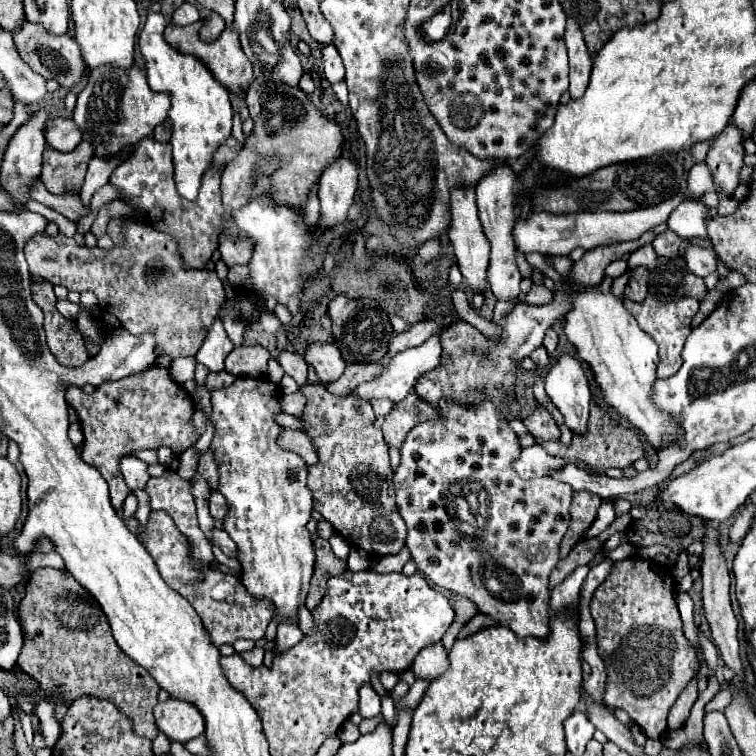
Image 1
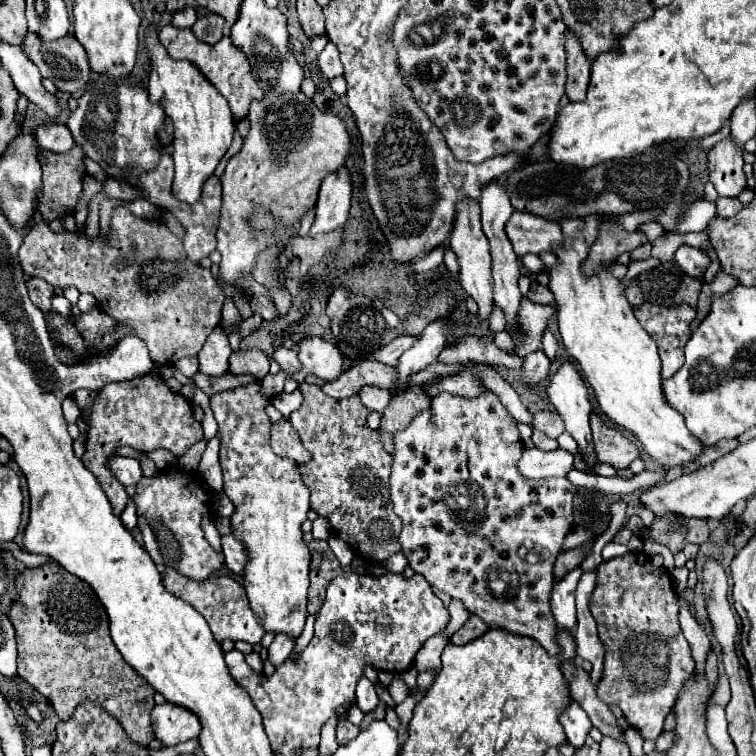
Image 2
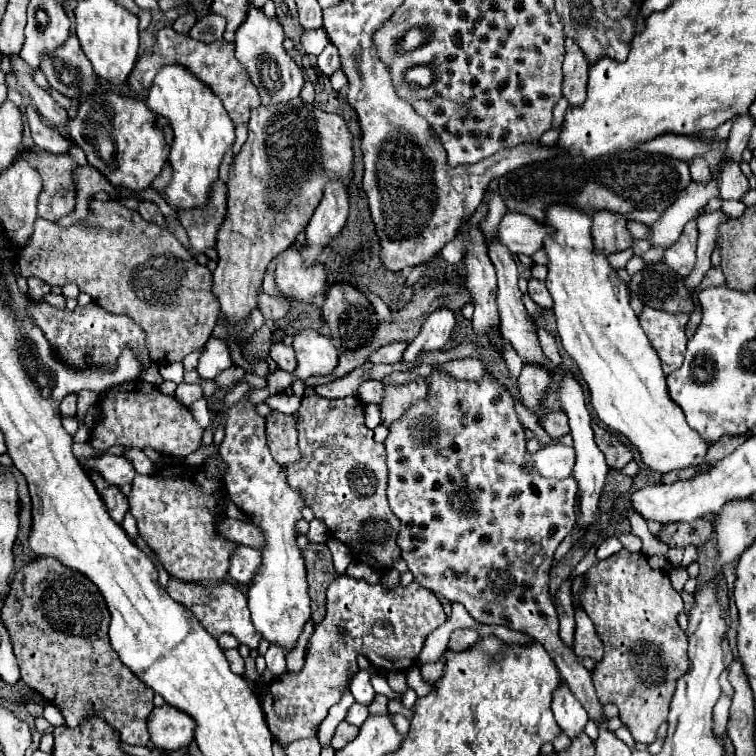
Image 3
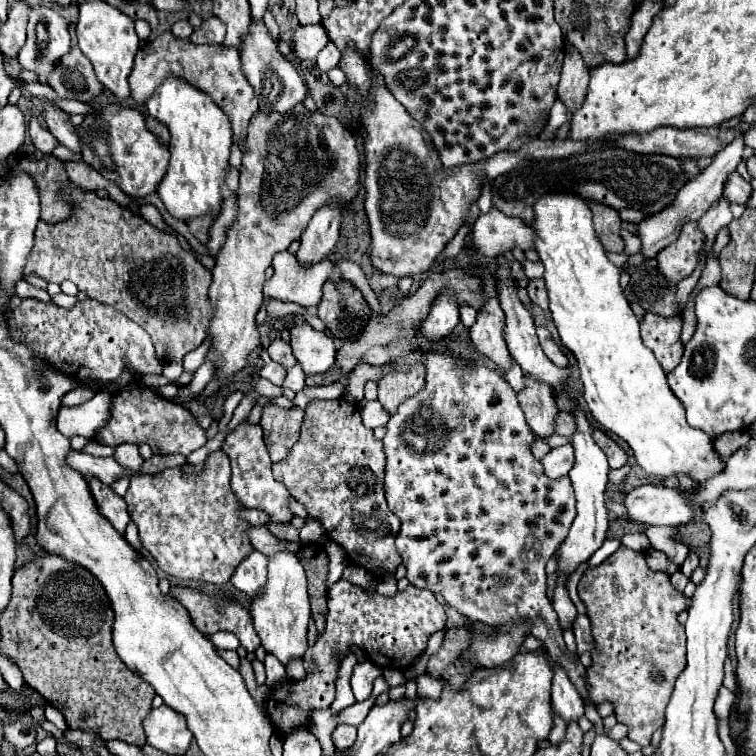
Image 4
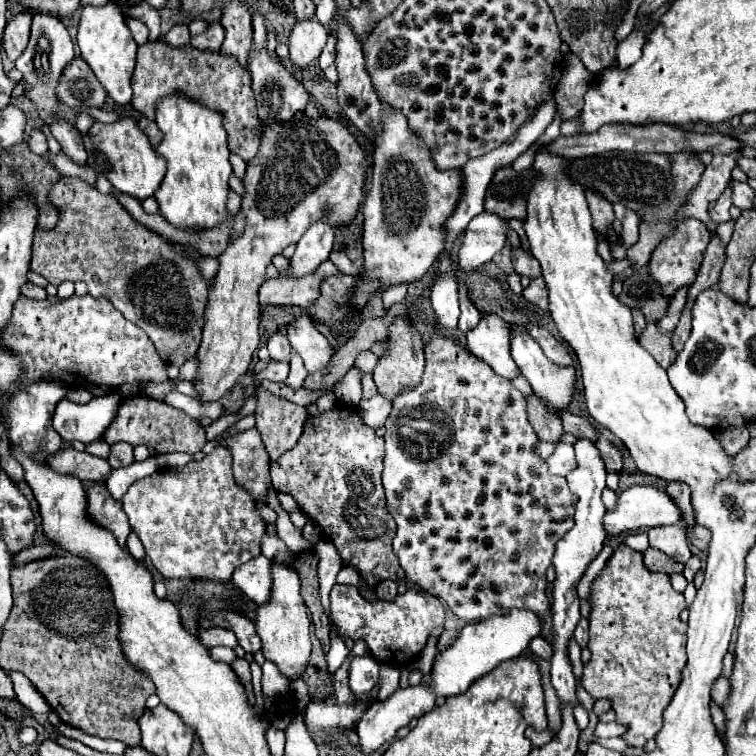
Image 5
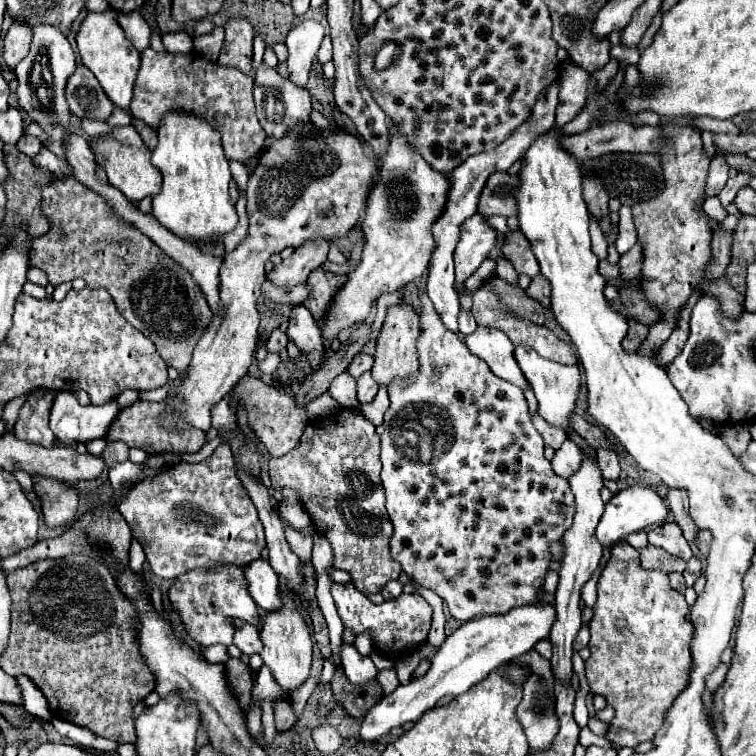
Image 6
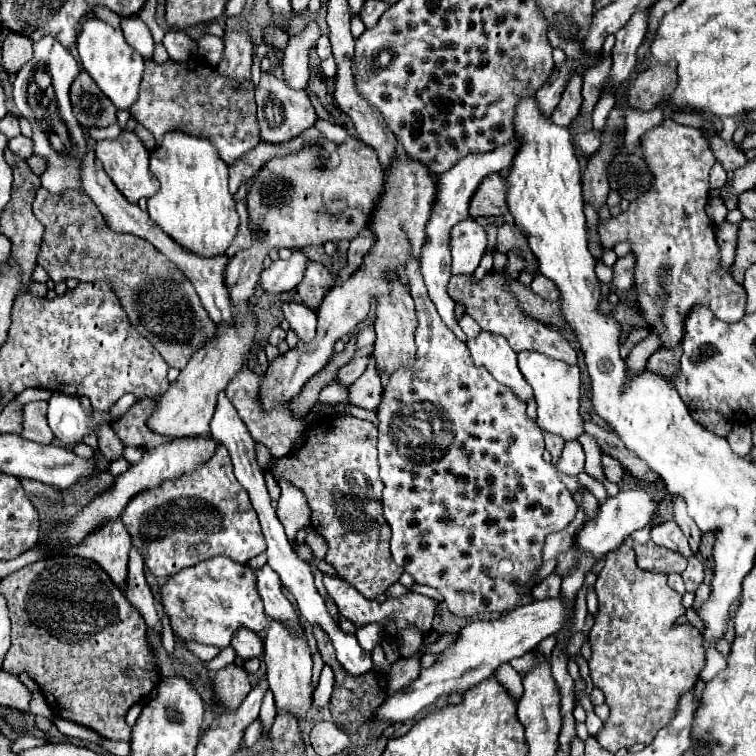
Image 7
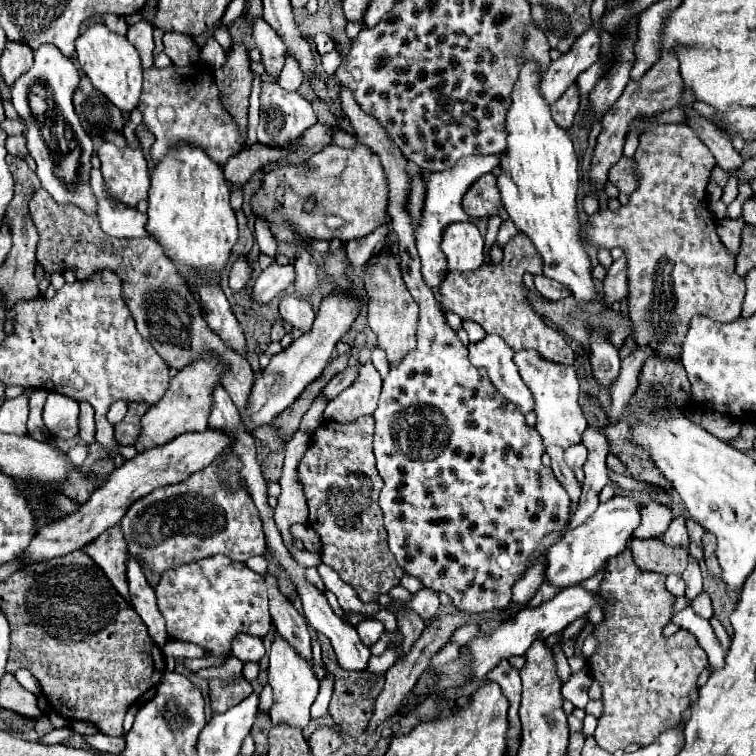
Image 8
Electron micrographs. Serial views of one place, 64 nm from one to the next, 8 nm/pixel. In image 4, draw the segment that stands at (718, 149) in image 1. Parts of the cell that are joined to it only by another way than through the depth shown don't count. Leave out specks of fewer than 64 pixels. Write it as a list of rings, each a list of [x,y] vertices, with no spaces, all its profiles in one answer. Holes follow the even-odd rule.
[[[732,172],[728,178],[726,178],[726,184],[724,184],[724,198],[728,202],[738,202],[738,204],[746,204],[746,200],[750,198],[752,194],[752,186],[738,174],[738,172]]]

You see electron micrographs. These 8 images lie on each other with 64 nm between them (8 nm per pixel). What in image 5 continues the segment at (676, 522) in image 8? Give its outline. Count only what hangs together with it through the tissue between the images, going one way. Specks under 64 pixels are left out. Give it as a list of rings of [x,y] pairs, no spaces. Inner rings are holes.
[[[660,526],[648,530],[650,546],[658,548],[660,552],[668,554],[676,562],[686,562],[690,558],[690,548],[686,542],[686,532],[678,526]]]

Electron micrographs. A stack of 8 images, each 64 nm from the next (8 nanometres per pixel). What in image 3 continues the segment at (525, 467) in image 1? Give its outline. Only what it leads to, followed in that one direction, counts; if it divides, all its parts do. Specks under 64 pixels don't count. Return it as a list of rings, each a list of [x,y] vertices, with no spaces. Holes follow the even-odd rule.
[[[554,444],[532,454],[532,468],[544,478],[568,478],[574,468],[574,448]]]

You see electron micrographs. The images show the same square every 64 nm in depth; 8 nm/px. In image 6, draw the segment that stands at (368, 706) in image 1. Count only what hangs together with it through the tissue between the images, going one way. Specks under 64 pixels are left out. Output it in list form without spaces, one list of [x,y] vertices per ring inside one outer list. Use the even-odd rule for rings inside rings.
[[[342,644],[340,658],[342,658],[344,674],[346,674],[346,678],[348,678],[354,686],[368,684],[368,682],[374,680],[376,674],[378,674],[374,662],[372,662],[368,656],[360,656],[360,654],[356,652],[356,648],[350,646],[350,644]]]

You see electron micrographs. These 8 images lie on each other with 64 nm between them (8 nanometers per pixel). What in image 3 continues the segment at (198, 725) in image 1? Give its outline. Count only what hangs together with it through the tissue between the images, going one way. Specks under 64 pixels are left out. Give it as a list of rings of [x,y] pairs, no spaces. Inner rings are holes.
[[[164,704],[160,708],[154,708],[148,718],[148,732],[150,740],[156,748],[164,750],[176,750],[182,746],[188,746],[194,740],[194,720],[186,716],[186,712]]]

